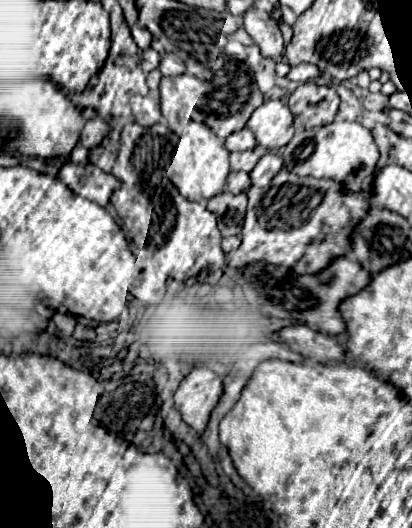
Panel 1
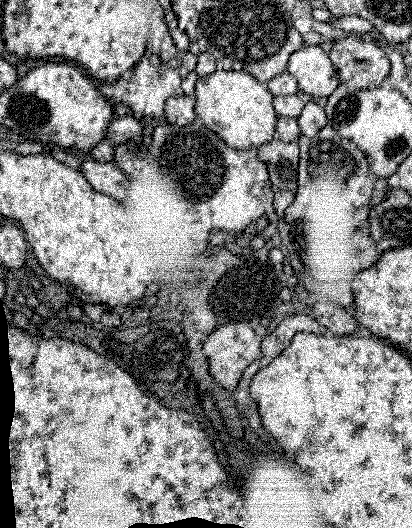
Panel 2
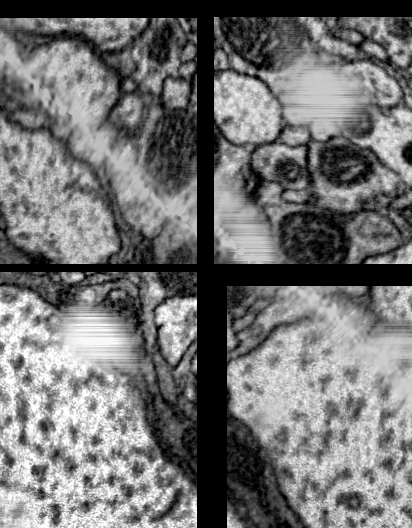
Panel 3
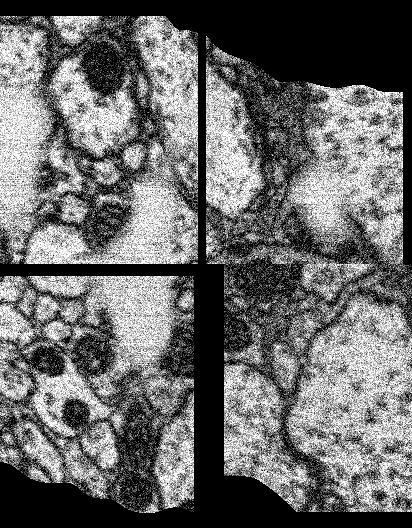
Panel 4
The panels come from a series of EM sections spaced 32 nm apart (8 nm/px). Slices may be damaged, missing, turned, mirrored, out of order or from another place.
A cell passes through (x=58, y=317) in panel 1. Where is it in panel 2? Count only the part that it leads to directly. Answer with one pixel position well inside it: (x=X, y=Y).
(x=93, y=312)

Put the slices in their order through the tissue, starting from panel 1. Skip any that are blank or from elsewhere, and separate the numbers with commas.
1, 2, 3, 4

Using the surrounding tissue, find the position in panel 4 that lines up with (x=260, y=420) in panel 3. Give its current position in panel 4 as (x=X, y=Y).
(x=406, y=339)

